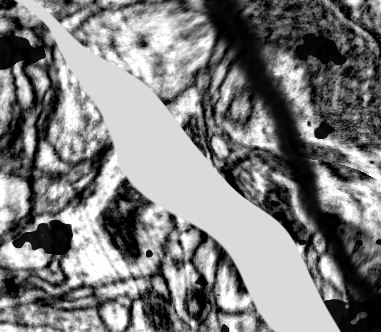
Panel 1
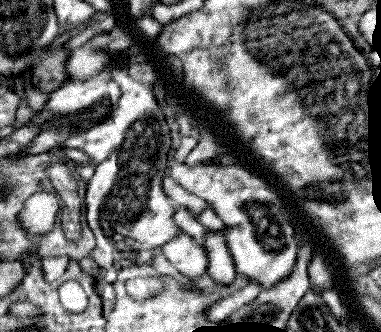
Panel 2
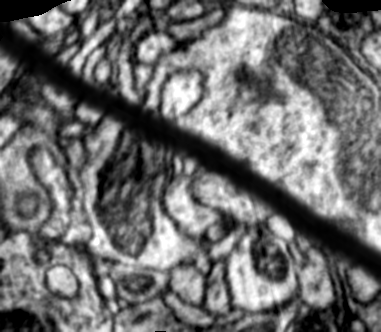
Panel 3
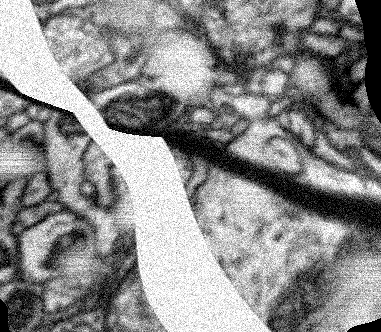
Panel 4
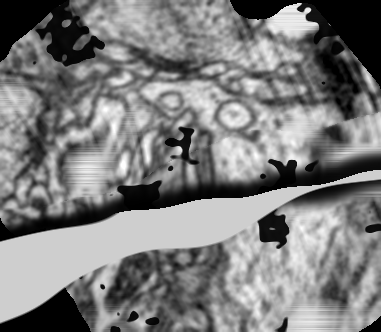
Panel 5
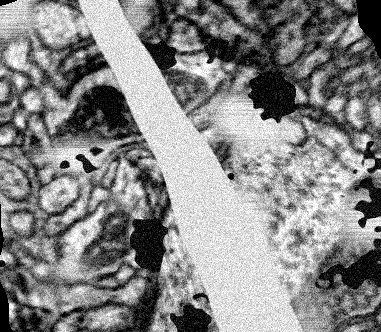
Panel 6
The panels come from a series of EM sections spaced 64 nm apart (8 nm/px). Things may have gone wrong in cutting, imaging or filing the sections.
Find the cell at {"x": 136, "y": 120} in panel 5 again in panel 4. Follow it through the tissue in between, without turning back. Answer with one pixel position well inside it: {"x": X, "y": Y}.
{"x": 202, "y": 116}

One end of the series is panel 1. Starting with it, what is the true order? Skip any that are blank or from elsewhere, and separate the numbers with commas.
1, 6, 2, 3, 4, 5

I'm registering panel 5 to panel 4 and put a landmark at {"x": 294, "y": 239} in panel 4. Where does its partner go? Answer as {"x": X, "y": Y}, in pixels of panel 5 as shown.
{"x": 306, "y": 227}

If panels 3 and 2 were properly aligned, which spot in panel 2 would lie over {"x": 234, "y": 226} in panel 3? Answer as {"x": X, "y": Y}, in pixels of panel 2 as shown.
{"x": 232, "y": 215}

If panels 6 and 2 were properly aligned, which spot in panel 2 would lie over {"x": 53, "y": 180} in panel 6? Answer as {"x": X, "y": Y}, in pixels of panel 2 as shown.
{"x": 166, "y": 250}

